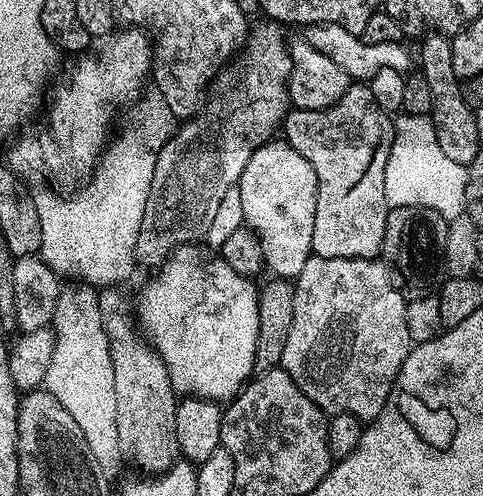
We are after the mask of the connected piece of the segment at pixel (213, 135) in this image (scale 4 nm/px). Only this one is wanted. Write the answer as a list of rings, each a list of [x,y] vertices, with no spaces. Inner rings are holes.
[[[264,23],[248,33],[243,50],[213,77],[200,107],[159,150],[135,244],[136,259],[142,265],[160,265],[179,245],[200,241],[200,236],[208,237],[223,194],[240,180],[247,162],[251,162],[251,154],[274,139],[273,131],[282,127],[285,113],[291,108],[289,75],[293,57],[281,37],[282,25]]]

